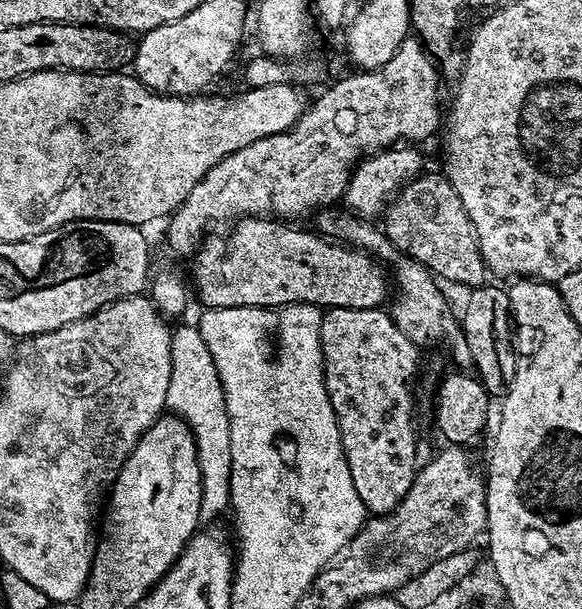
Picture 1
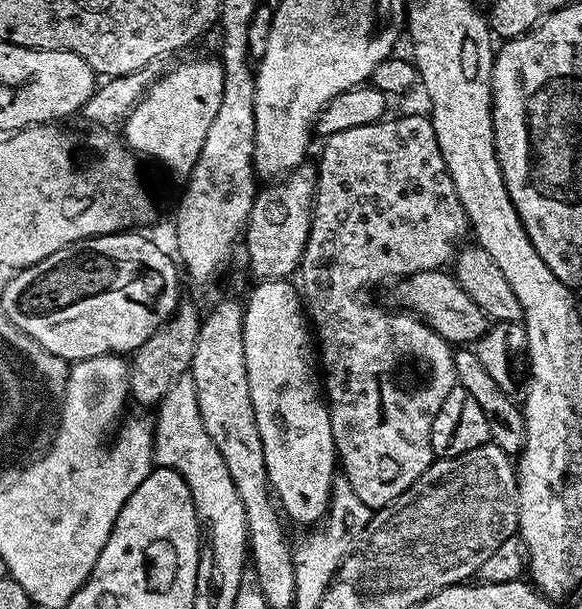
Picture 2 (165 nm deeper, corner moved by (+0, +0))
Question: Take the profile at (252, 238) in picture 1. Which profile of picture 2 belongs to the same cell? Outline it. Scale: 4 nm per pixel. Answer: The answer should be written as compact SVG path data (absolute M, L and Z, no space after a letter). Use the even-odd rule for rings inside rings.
M421 270L411 272L409 276L395 281L392 296L397 300L401 309L421 317L424 323L430 325L442 339L453 346L472 346L484 337L490 327L489 317L484 311L462 290L455 275L444 270Z

